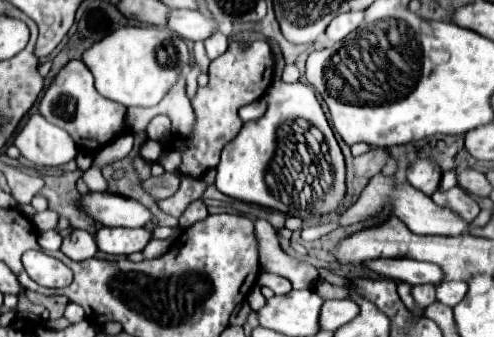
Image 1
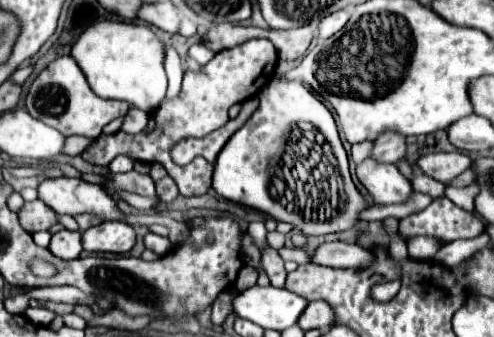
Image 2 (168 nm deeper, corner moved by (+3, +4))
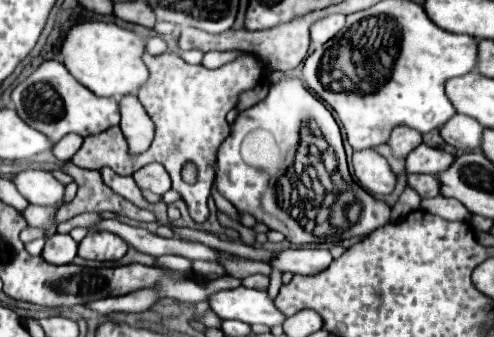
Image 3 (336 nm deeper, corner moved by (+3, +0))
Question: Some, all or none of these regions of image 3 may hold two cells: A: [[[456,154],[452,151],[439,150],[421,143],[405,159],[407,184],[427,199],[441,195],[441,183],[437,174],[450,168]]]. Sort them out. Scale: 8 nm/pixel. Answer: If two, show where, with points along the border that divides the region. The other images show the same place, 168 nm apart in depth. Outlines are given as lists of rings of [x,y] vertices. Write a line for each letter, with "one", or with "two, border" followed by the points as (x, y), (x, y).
A: two, border (408, 173), (432, 173), (436, 175)

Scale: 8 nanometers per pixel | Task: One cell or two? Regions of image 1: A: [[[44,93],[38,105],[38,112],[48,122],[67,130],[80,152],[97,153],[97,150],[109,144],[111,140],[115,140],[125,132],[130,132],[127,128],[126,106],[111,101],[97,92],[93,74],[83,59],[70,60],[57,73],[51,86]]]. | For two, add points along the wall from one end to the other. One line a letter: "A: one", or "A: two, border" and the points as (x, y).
A: one

